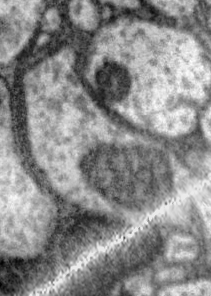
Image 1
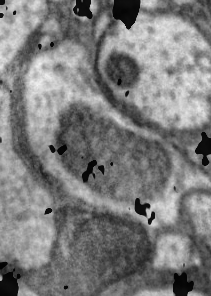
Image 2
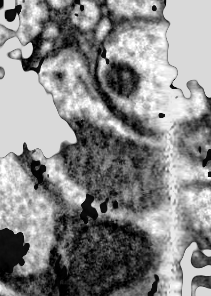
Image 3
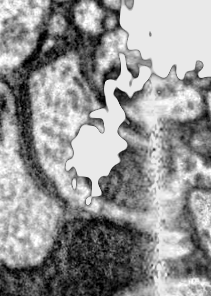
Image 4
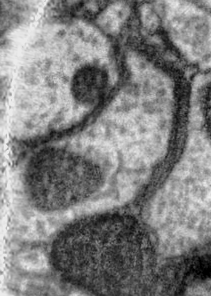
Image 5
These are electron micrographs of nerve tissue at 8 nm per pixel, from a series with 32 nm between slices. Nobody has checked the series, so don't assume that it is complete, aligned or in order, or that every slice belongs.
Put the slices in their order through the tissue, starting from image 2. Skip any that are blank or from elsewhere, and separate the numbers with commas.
2, 3, 4, 1, 5

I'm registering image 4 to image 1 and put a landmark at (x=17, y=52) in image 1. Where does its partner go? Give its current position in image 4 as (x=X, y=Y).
(x=24, y=56)

